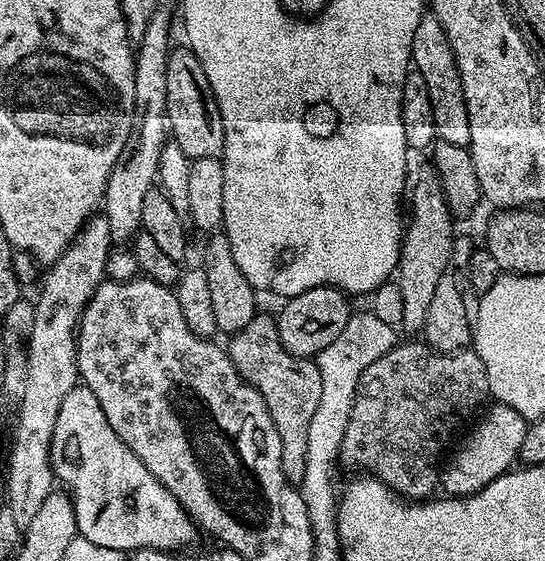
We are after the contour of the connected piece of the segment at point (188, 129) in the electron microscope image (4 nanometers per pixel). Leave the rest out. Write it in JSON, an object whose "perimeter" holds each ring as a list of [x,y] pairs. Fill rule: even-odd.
{"perimeter":[[[178,47],[169,50],[166,65],[168,126],[190,161],[202,157],[220,159],[224,153],[222,113],[218,113],[218,101],[210,89],[210,81],[206,81],[206,69],[202,69],[202,61],[198,61],[191,47]]]}

